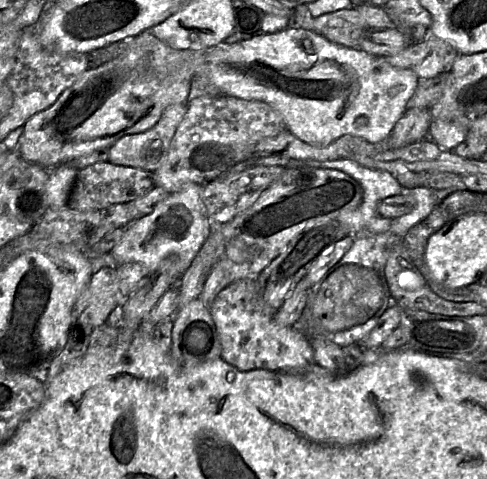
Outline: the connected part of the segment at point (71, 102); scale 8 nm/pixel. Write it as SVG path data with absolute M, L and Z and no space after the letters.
M150 31L132 38L124 53L86 70L52 106L25 123L16 149L25 161L50 170L96 149L109 149L123 136L153 128L170 105L187 106L191 80L208 49L174 49Z

